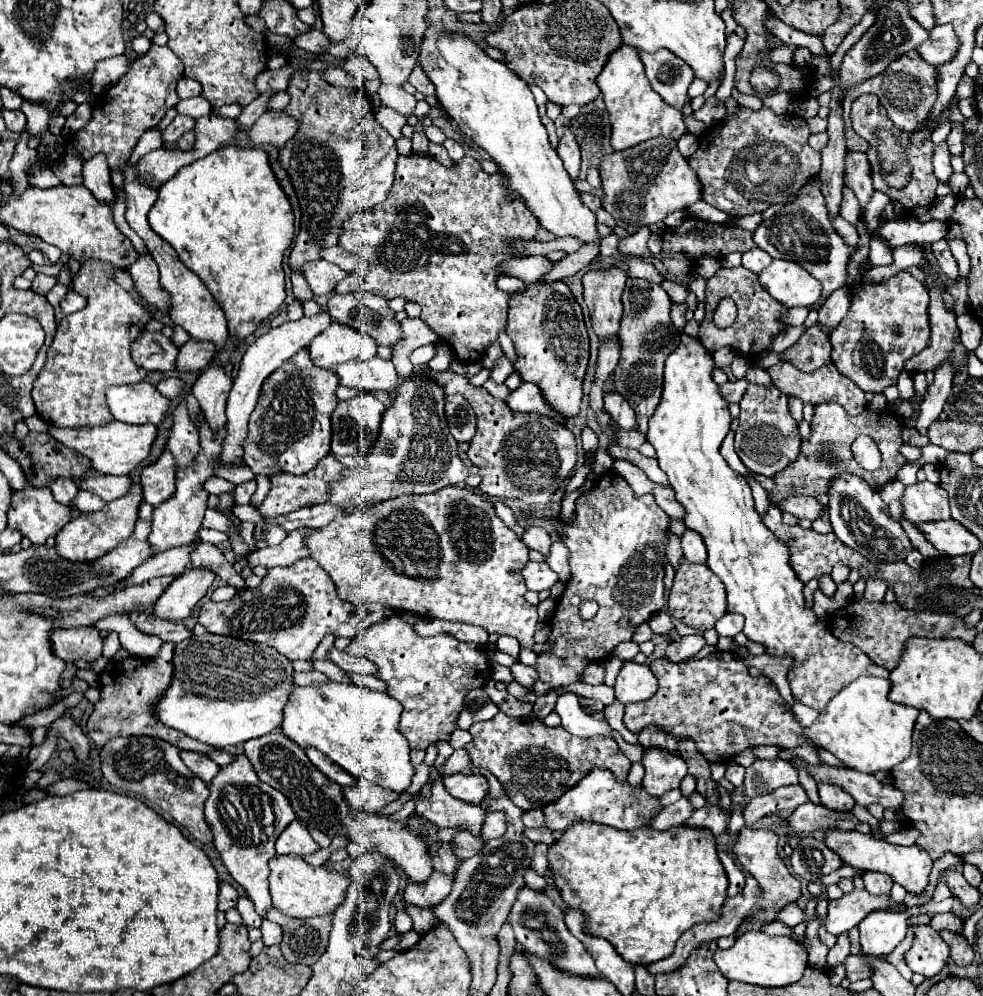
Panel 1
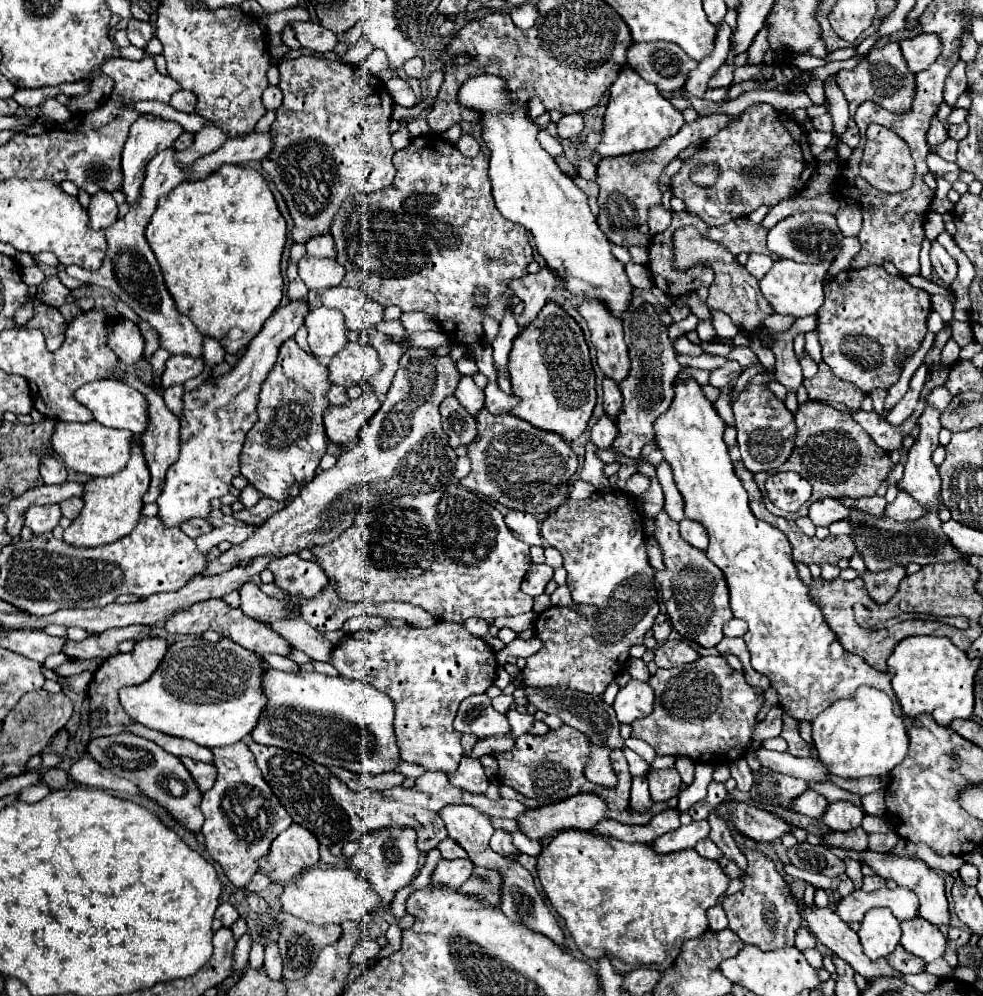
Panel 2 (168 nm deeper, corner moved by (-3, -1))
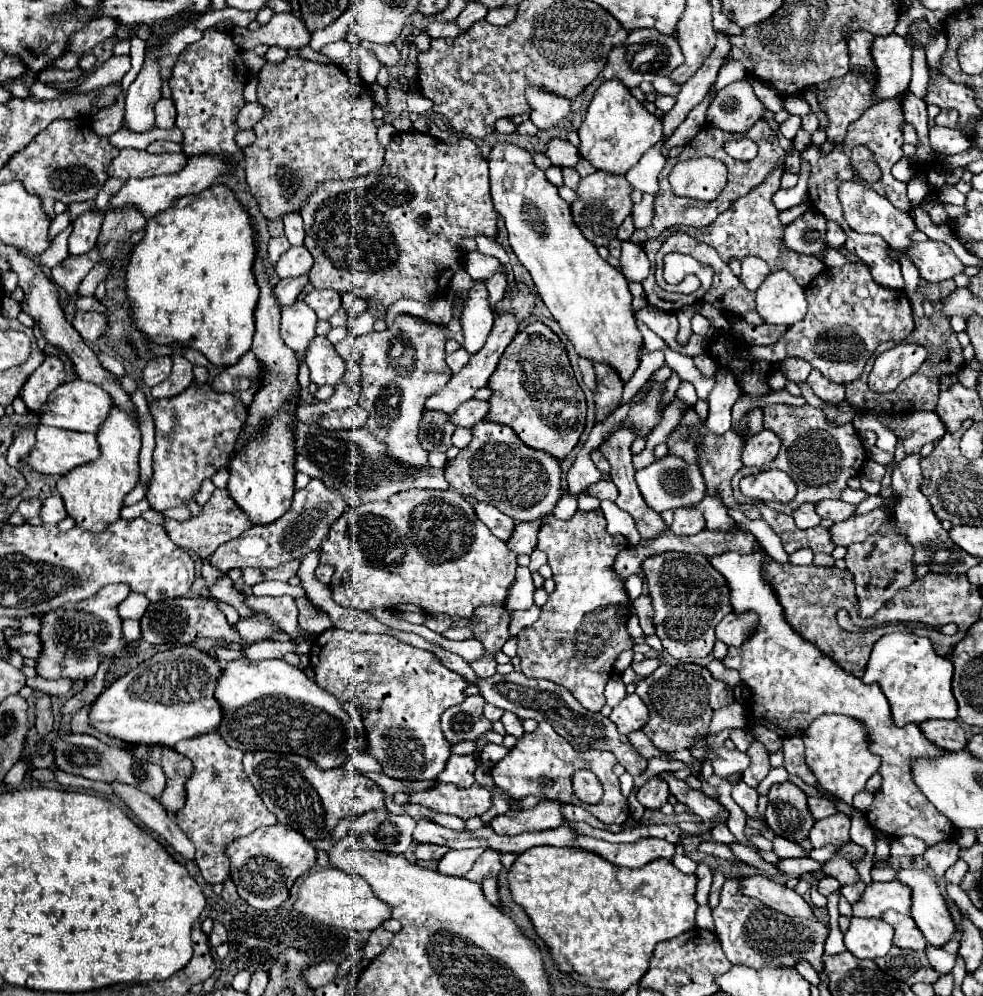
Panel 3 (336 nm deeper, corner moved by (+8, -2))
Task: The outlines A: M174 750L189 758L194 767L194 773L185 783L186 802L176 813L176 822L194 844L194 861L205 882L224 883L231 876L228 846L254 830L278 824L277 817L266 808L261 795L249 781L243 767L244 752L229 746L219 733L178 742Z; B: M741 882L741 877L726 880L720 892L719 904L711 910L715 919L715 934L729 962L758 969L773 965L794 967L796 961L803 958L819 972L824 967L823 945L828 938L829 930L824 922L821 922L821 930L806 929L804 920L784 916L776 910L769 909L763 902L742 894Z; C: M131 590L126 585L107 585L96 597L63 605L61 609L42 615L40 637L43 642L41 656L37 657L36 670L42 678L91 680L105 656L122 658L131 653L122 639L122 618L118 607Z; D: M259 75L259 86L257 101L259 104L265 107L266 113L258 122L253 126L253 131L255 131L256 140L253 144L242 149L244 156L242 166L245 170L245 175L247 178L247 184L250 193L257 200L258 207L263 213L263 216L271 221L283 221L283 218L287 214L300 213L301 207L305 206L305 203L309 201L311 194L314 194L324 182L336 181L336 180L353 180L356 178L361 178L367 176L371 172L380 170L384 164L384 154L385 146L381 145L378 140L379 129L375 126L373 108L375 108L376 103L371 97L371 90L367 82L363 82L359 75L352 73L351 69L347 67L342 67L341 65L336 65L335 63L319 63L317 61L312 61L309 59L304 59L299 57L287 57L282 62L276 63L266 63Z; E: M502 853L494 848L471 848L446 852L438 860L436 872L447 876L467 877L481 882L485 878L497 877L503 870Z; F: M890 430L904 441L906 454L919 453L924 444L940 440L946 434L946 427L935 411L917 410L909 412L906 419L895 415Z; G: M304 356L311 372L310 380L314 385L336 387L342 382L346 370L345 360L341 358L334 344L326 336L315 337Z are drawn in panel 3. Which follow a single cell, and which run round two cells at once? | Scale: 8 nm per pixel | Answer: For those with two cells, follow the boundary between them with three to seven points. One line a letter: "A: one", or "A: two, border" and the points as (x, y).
A: one
B: one
C: one
D: one
E: two, border (486, 849), (475, 859), (466, 876)
F: one
G: one

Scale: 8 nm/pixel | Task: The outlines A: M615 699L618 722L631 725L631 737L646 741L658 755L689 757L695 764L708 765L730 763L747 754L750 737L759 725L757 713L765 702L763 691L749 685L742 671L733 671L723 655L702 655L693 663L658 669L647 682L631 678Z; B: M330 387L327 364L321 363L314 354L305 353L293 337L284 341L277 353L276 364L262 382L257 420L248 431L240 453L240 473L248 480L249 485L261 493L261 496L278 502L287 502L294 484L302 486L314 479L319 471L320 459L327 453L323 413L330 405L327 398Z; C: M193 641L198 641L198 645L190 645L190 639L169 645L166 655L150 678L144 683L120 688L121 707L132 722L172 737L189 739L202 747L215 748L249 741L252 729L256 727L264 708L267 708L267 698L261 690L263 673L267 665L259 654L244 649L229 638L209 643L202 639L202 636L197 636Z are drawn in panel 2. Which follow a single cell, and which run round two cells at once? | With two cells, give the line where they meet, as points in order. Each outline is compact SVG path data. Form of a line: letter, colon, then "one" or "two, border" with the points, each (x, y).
A: two, border (647, 682), (653, 691), (653, 708), (649, 714), (634, 720), (630, 724)
B: one
C: one

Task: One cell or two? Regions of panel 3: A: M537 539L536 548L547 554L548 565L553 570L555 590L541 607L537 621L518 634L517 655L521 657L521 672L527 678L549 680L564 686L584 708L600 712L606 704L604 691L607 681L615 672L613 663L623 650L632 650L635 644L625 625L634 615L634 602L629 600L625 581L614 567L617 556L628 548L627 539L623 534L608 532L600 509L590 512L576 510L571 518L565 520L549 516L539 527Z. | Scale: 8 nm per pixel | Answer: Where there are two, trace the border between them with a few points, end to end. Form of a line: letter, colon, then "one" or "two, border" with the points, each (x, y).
A: one

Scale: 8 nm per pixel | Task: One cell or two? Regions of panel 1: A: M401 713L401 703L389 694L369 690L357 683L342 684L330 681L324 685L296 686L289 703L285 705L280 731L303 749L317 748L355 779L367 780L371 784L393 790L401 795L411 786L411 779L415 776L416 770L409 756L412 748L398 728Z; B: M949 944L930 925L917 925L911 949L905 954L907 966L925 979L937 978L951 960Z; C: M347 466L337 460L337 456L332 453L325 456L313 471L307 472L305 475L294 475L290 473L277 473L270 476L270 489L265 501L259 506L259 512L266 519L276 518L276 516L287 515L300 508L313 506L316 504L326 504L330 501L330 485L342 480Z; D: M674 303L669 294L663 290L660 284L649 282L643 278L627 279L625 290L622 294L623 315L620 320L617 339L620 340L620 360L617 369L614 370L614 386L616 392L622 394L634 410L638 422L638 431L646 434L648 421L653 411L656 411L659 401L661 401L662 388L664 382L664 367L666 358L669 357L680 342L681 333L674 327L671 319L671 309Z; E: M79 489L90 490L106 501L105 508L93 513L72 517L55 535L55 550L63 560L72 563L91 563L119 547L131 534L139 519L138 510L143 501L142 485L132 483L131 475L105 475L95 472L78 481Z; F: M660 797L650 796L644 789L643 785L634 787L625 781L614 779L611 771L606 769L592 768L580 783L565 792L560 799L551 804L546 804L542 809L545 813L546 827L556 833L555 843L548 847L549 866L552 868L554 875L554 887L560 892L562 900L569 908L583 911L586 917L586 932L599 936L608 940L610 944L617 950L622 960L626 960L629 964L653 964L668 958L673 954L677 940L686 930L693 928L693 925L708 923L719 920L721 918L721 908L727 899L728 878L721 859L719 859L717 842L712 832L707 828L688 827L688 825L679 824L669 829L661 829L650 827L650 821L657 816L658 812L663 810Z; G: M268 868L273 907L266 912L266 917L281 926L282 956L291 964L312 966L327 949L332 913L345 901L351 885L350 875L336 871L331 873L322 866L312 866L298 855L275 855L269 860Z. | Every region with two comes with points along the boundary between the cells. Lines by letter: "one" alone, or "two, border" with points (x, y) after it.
A: one
B: one
C: one
D: one
E: two, border (132, 483), (127, 493), (106, 503)
F: two, border (649, 826), (619, 829), (597, 821), (579, 819), (557, 834)
G: two, border (273, 907), (293, 917), (308, 918), (331, 914)

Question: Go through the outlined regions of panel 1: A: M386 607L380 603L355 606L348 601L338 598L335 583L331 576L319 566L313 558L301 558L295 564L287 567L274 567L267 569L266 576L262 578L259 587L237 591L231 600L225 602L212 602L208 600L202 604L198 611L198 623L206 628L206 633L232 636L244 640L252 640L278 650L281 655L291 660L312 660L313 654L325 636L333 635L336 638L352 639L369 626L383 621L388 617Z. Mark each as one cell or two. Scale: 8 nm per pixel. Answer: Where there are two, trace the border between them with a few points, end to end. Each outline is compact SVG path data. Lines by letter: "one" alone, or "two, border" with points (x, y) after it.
A: one

